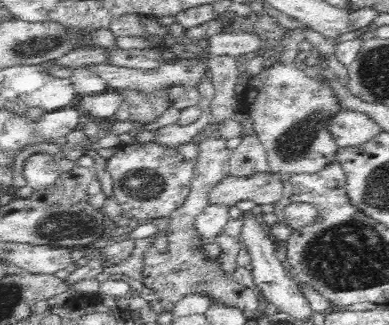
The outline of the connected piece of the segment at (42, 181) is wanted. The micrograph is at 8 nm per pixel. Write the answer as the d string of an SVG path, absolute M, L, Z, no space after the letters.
M36 152L26 158L24 177L34 191L51 186L61 176L54 155Z

